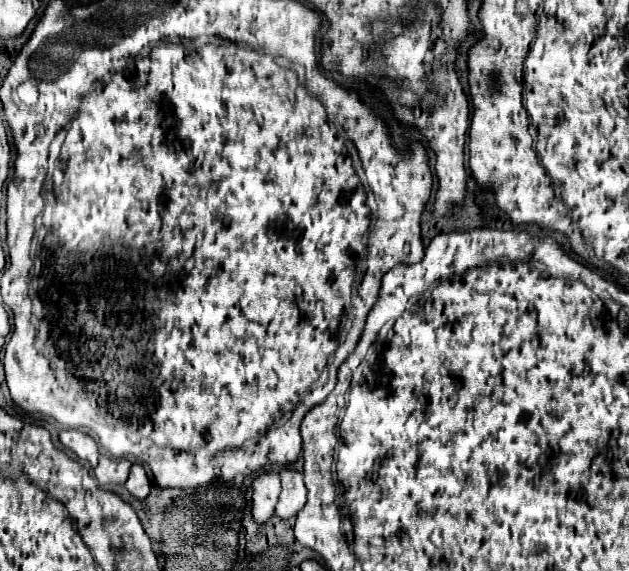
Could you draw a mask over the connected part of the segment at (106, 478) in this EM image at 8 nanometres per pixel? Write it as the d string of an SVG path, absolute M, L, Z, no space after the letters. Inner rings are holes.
M100 457L98 467L94 469L94 475L102 487L116 487L124 485L130 475L132 463L128 459L108 459Z

